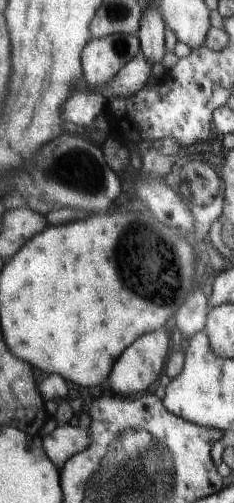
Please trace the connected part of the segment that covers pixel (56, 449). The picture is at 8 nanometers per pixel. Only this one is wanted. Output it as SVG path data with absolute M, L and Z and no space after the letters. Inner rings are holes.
M67 424L57 426L52 433L42 439L42 443L46 445L46 453L50 453L54 461L58 461L58 469L62 469L64 461L84 451L91 441L88 429Z

